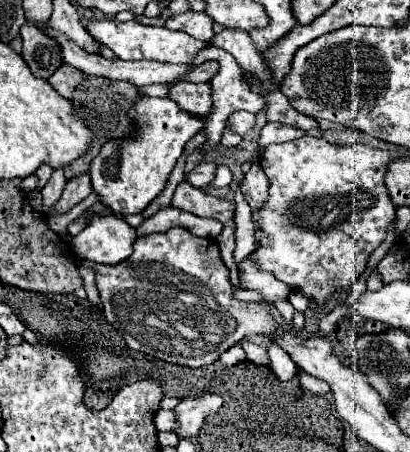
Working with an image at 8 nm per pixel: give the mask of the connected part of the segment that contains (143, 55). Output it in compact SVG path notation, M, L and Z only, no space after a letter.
M93 19L87 25L87 29L97 41L107 45L119 59L127 59L127 61L149 59L149 61L163 61L163 63L175 63L175 65L189 65L197 57L197 53L209 45L207 41L189 37L185 31L171 31L167 27L151 27L135 19L127 23L119 23L115 19L103 19L103 21Z

